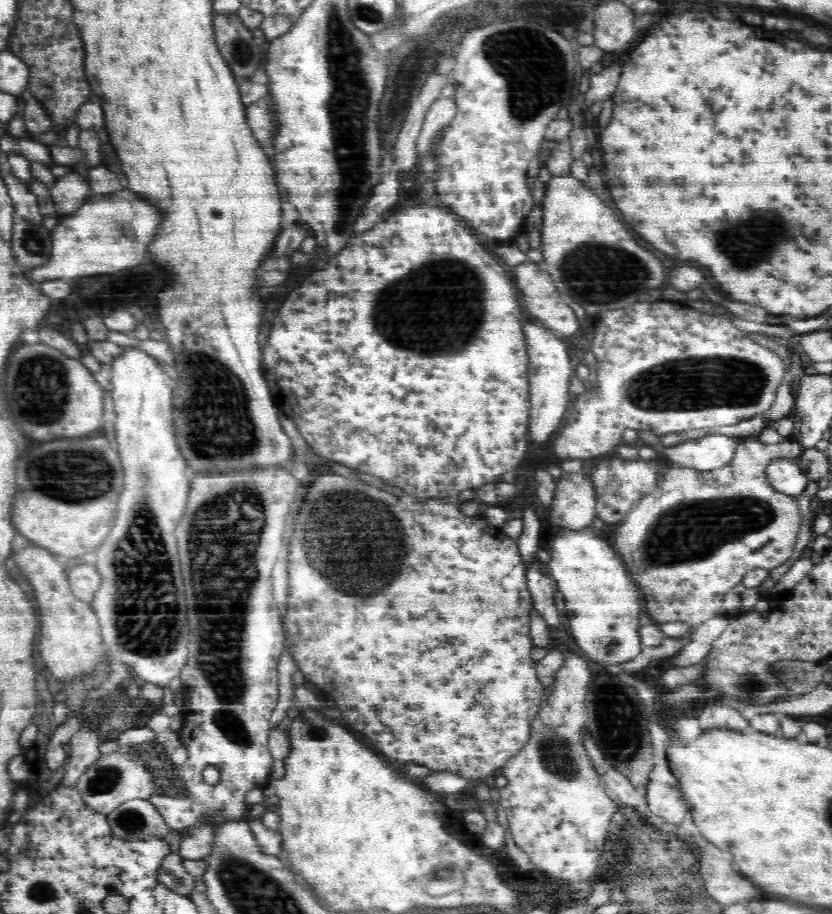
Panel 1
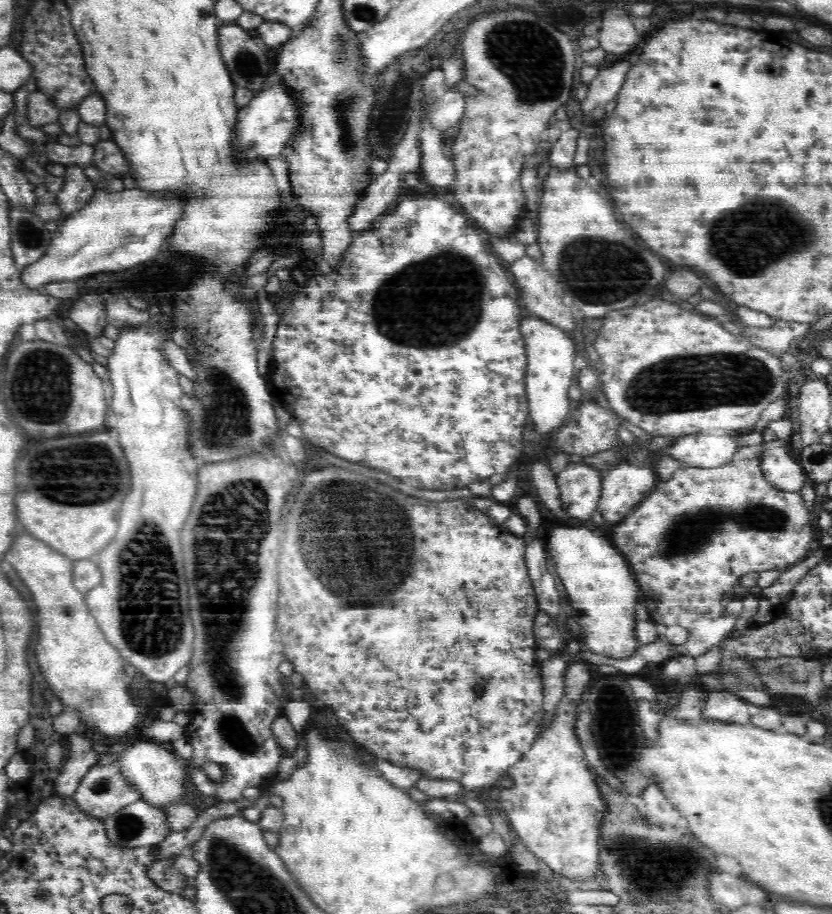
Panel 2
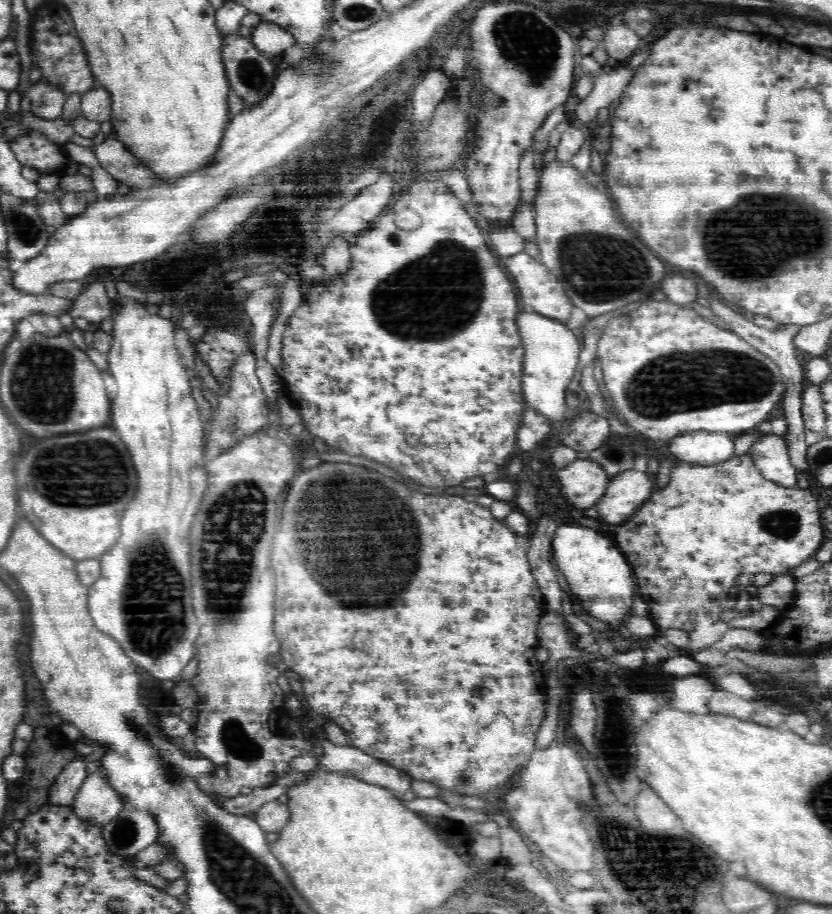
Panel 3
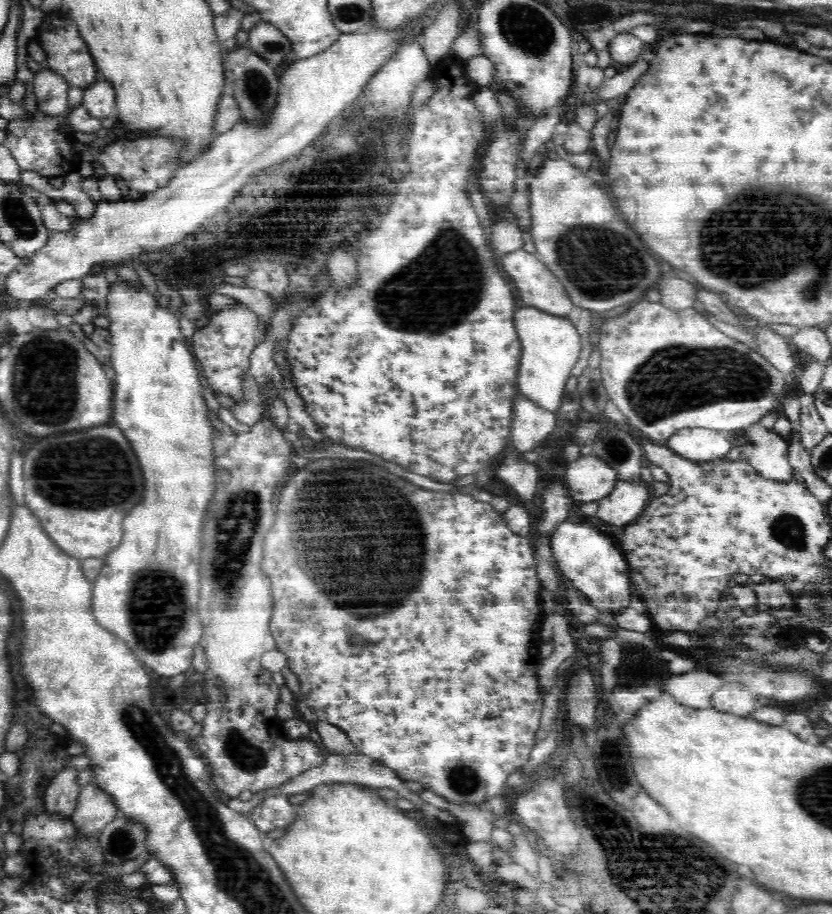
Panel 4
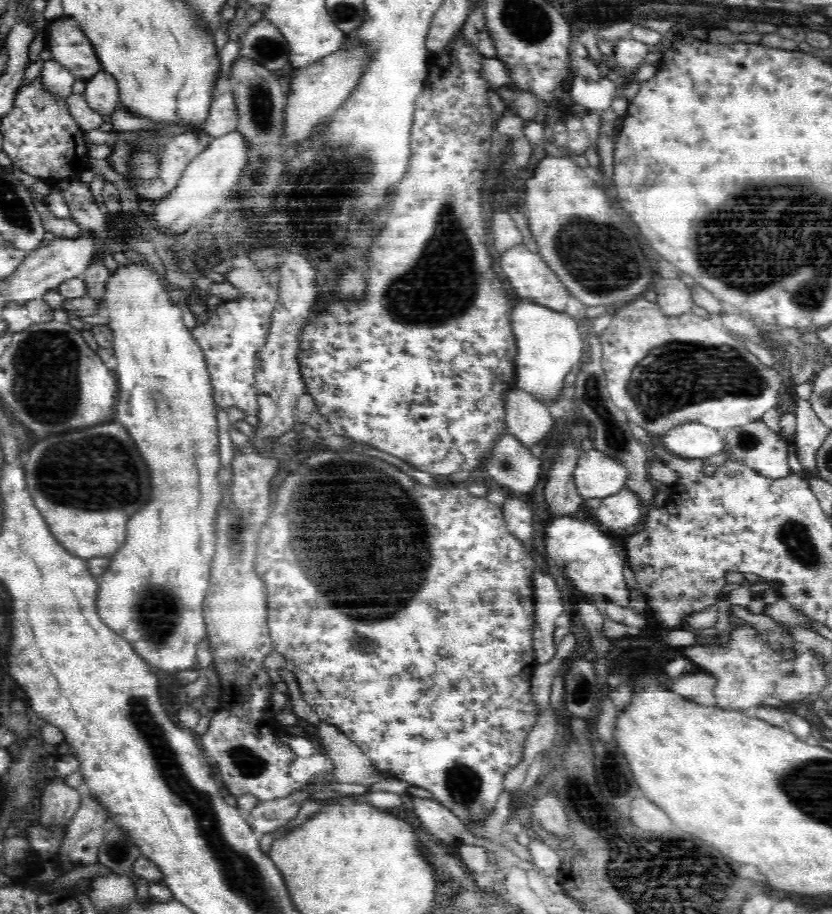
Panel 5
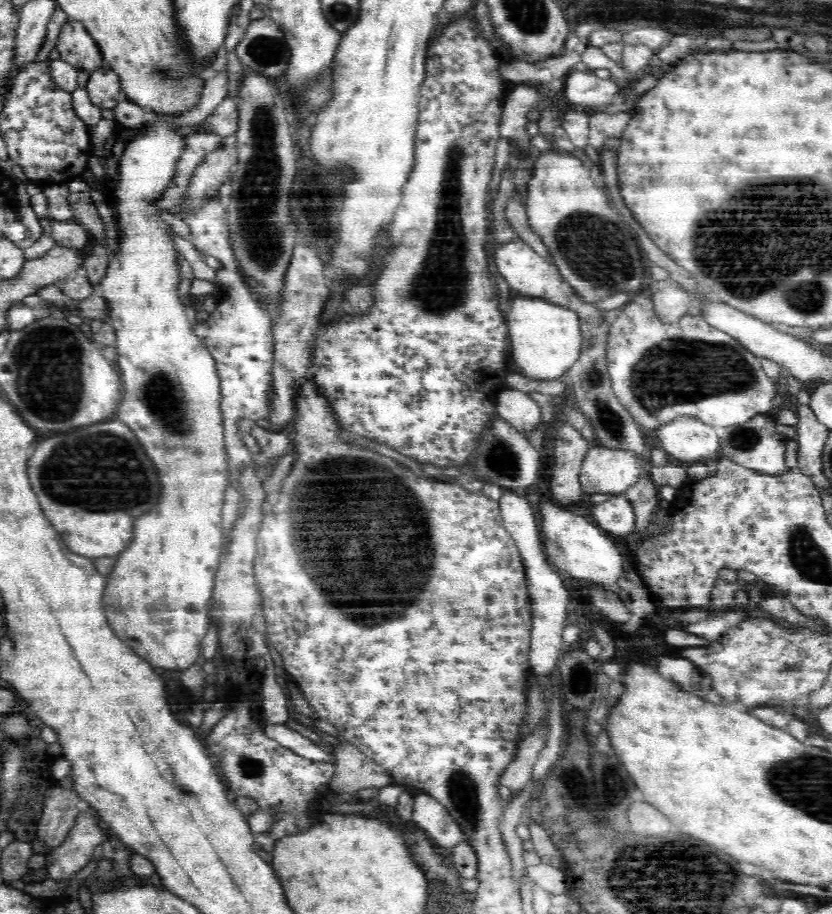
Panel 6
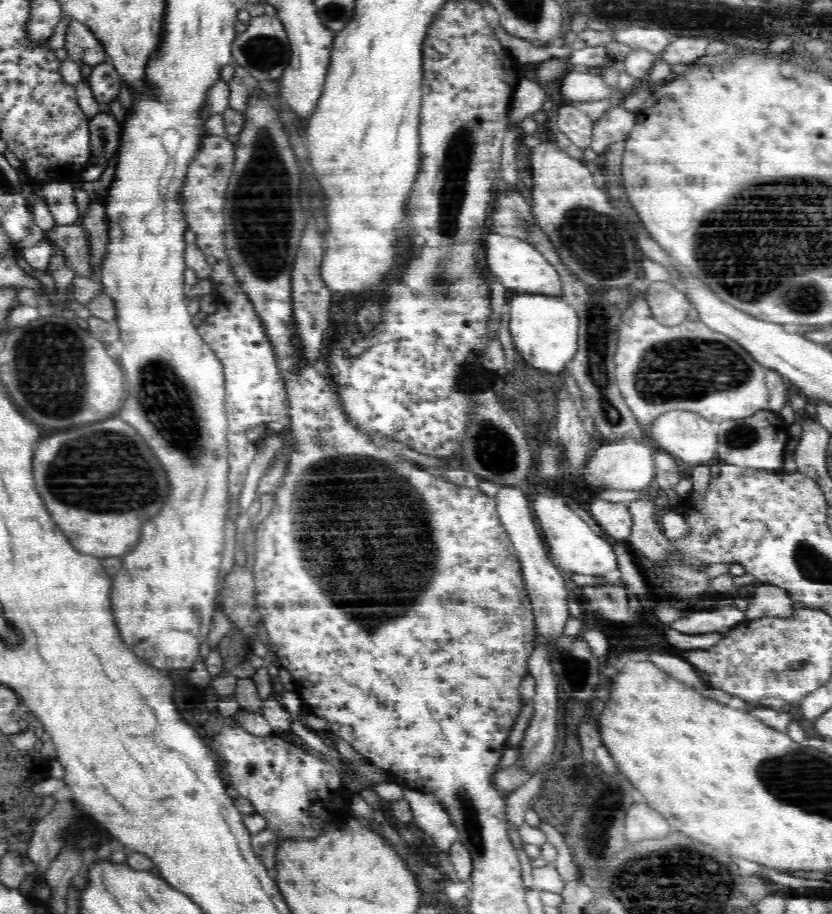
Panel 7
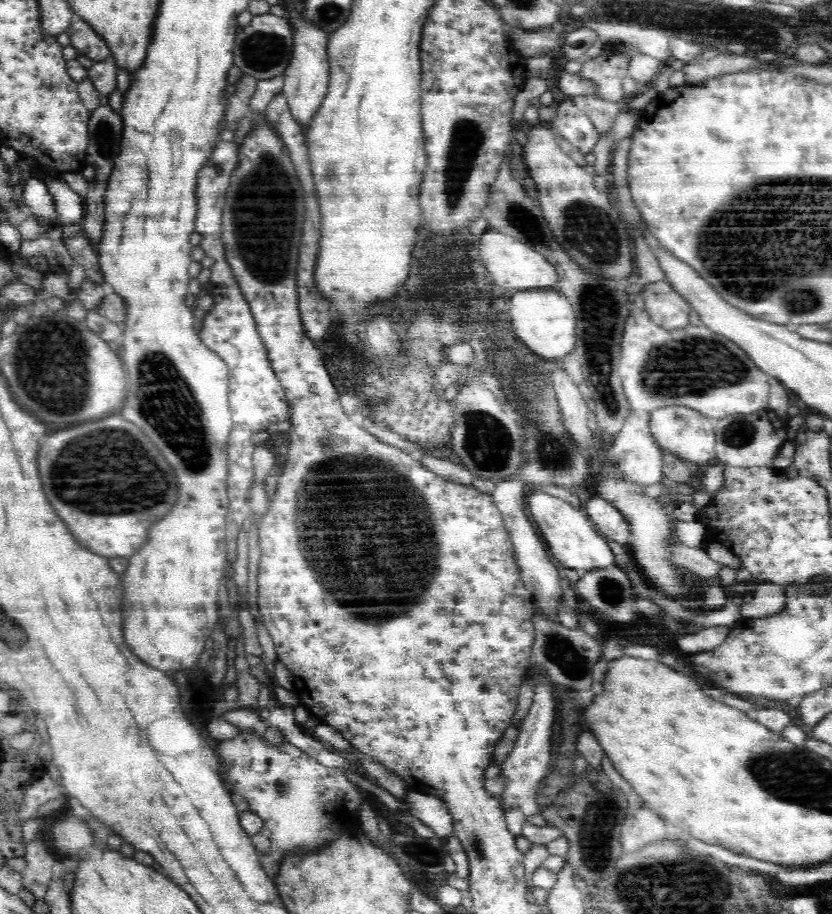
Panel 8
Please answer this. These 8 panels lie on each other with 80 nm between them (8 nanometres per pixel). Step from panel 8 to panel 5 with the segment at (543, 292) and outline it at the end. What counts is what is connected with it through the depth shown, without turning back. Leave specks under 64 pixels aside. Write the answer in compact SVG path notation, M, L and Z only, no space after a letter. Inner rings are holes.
M522 300L512 312L512 320L518 352L516 356L517 388L548 402L560 394L566 374L582 358L584 342L580 335L580 322L568 313L558 313L544 306L522 302Z

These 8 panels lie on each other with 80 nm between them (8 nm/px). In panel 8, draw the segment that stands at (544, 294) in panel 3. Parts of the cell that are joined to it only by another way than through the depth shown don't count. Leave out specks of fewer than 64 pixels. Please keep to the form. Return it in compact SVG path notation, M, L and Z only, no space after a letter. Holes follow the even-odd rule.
M482 228L478 232L476 246L479 249L479 259L497 289L508 288L514 292L526 289L550 289L550 286L554 286L558 280L556 268L544 258L543 254L496 229Z

